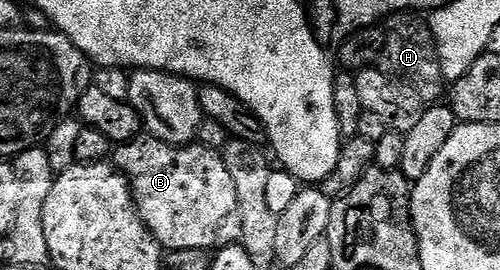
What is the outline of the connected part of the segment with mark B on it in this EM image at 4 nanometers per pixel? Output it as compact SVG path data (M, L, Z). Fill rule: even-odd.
M139 135L113 150L112 164L130 185L138 218L163 250L217 251L239 236L236 191L221 152L197 143L169 145Z

